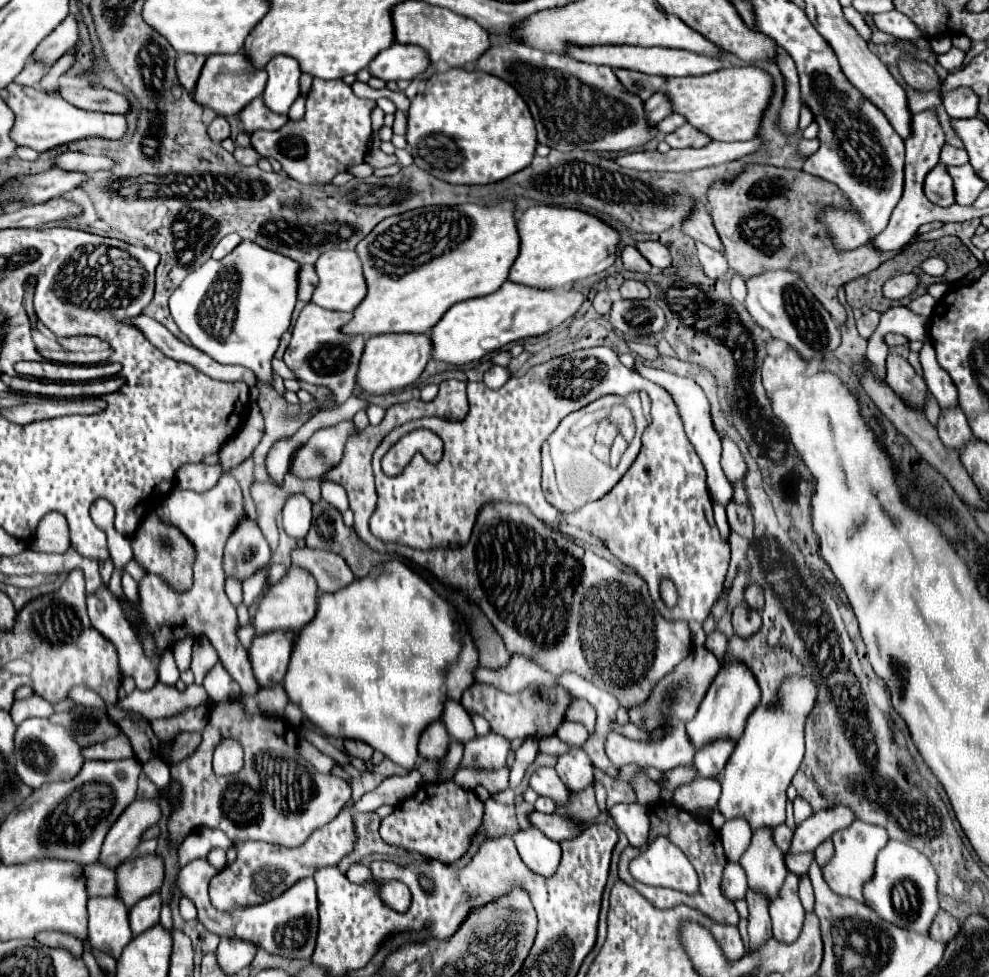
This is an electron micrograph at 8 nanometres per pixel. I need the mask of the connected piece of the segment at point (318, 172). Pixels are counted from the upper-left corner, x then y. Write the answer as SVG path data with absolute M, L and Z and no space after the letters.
M314 79L308 101L306 101L306 113L298 121L288 121L278 131L254 131L252 133L252 147L262 157L274 157L282 163L282 169L300 183L328 183L332 177L342 173L350 165L362 163L366 155L366 139L372 133L372 109L376 107L376 101L372 99L360 99L352 93L350 85L346 85L342 79L324 81Z

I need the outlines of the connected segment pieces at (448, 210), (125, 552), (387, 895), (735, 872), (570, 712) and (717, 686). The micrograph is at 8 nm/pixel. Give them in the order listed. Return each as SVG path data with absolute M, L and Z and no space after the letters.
M504 201L492 207L466 203L454 207L422 207L380 221L356 247L364 265L368 295L356 307L354 319L344 325L344 333L428 333L454 303L498 291L508 279L508 271L520 251L514 211L514 201Z
M108 533L108 551L110 559L114 561L114 567L120 571L132 559L130 537L124 537L120 533Z
M383 881L380 887L381 899L390 909L404 913L410 907L410 891L400 881Z
M726 863L724 875L722 875L722 891L728 899L738 901L746 897L748 883L746 883L746 873L738 863Z
M572 701L566 709L566 719L586 725L586 729L592 733L596 725L596 711L588 701Z
M730 661L730 663L722 665L718 675L714 677L706 697L702 699L696 717L686 723L686 731L690 735L690 741L696 747L700 747L708 741L720 739L720 737L728 737L732 741L738 741L744 731L748 715L758 705L760 705L760 687L758 687L754 673L740 661Z

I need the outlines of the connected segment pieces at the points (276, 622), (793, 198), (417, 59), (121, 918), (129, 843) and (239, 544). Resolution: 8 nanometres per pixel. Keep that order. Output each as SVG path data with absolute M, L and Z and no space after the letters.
M292 565L290 573L286 573L276 585L272 585L264 593L264 597L258 605L256 617L254 617L256 635L270 633L276 629L294 629L298 633L304 625L308 625L314 619L316 599L318 599L318 585L316 585L316 579L312 577L312 573L298 565Z
M748 165L742 177L736 177L732 185L712 189L708 199L714 227L724 243L726 259L732 269L744 277L754 277L770 269L800 273L806 287L828 309L836 323L846 321L844 307L836 297L838 287L874 271L880 263L896 255L872 253L868 245L856 251L832 253L832 245L828 245L828 237L824 237L824 225L816 221L816 209L820 209L820 205L840 205L844 197L836 193L836 185L828 185L796 169Z
M394 43L376 55L370 63L370 73L384 81L412 81L420 73L424 73L430 65L430 57L424 49L416 45L400 45Z
M92 897L88 901L88 915L92 947L118 959L122 949L132 941L128 907L118 897Z
M136 799L122 815L116 825L108 831L108 837L104 839L100 861L104 865L118 867L122 861L130 859L136 851L142 833L156 825L162 817L160 801L158 799Z
M244 517L244 521L240 521L236 533L232 533L224 549L226 577L244 581L258 569L264 569L268 561L270 561L270 547L260 527L252 519Z

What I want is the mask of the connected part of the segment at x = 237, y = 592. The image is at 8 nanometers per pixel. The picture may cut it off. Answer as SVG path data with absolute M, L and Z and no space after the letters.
M226 581L226 595L234 607L242 603L242 585L236 585L236 581Z

